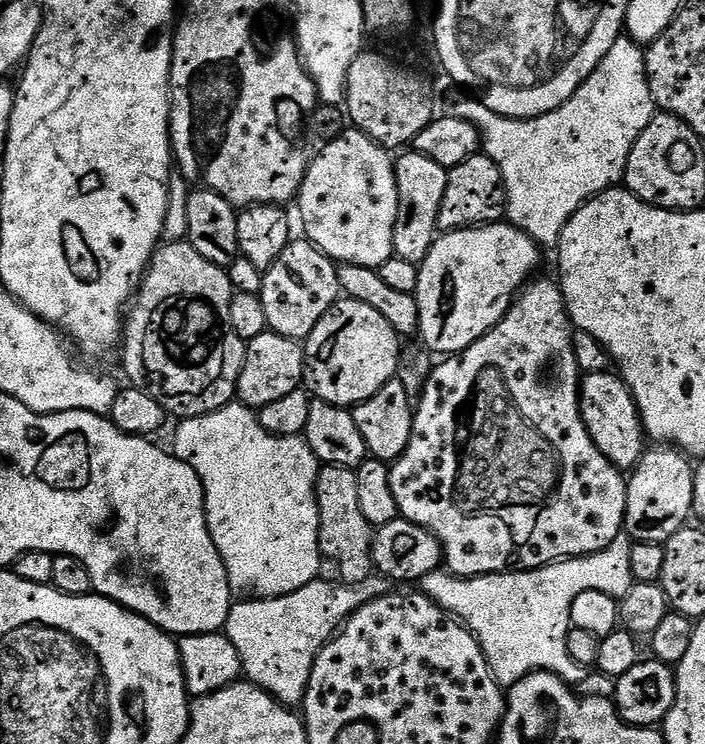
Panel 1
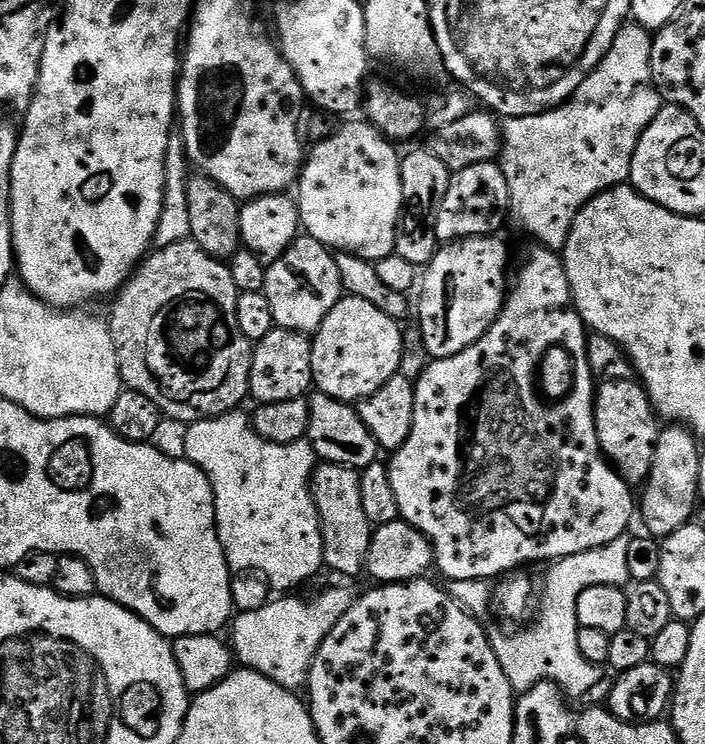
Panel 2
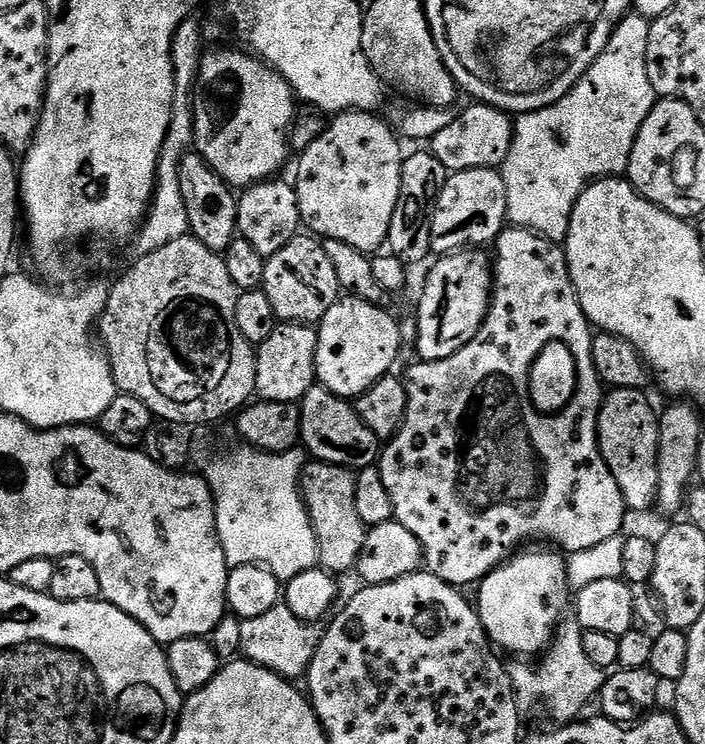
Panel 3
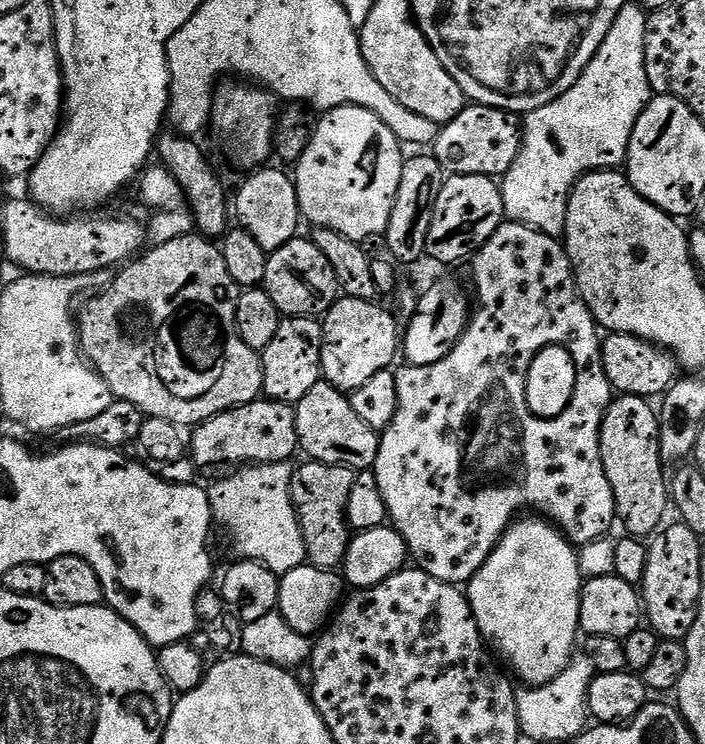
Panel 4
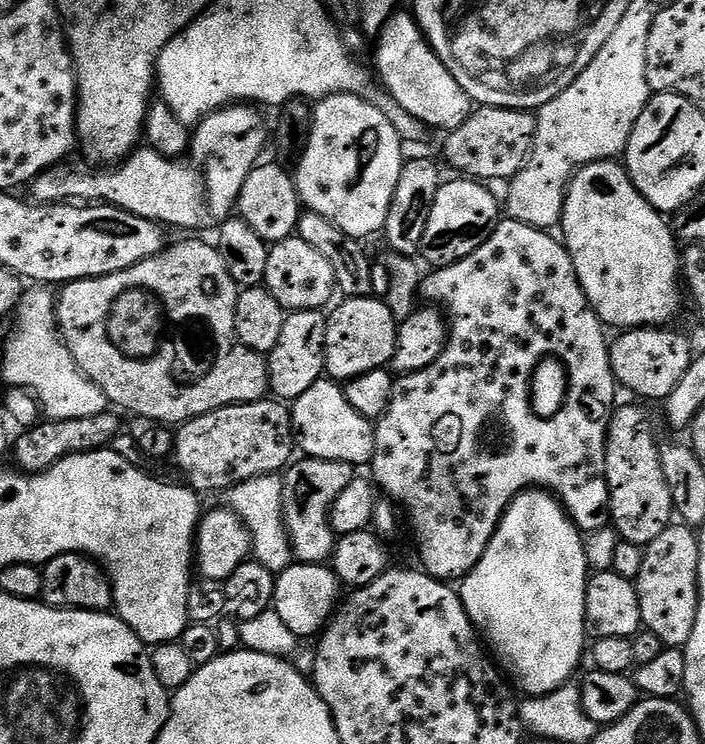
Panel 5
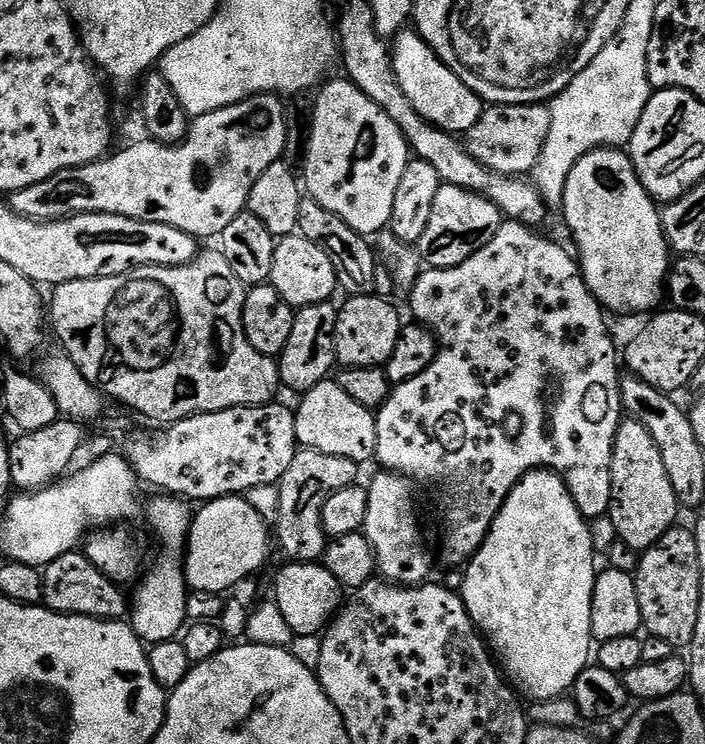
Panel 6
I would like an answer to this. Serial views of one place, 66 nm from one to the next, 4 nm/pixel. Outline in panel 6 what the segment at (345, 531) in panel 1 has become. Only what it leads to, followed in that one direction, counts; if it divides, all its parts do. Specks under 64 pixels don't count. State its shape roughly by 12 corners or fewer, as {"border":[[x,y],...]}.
{"border":[[297,451],[278,485],[274,540],[314,564],[330,537],[326,498],[357,483],[358,466]]}

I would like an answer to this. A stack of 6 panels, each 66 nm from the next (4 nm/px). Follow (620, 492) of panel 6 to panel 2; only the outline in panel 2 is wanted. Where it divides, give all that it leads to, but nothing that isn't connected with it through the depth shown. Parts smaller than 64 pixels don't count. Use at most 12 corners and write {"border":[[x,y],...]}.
{"border":[[601,383],[594,426],[629,486],[650,474],[661,421],[643,384]]}

